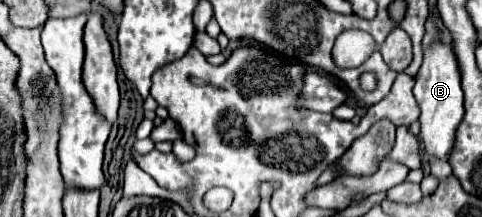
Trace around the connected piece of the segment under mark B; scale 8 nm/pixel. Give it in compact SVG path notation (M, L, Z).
M441 26L441 38L423 52L423 64L415 76L413 94L421 108L421 118L419 118L421 120L421 140L423 140L427 154L447 160L451 146L453 146L455 130L463 118L463 90L461 90L459 62L453 52L451 36L445 26Z

